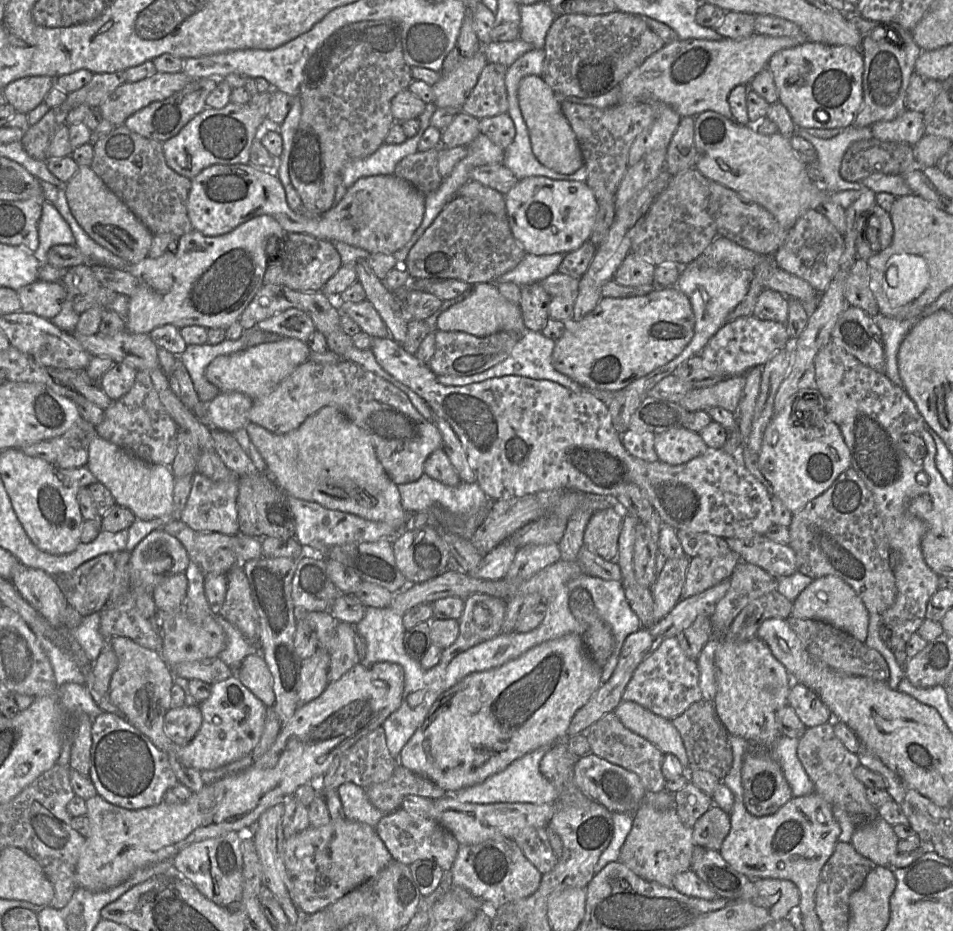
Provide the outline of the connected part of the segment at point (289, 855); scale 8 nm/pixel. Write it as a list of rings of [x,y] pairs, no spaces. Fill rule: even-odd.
[[[345,818],[320,827],[307,827],[284,840],[284,864],[293,899],[303,914],[312,914],[328,907],[349,891],[375,876],[392,860],[375,827]]]

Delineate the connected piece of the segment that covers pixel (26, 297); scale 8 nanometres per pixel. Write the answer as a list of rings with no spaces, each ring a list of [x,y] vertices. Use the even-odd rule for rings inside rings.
[[[37,280],[16,291],[21,311],[51,320],[61,310],[68,292],[60,282]]]

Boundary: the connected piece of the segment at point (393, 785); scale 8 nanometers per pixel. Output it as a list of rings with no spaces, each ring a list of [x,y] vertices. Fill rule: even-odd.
[[[397,763],[392,776],[382,783],[365,789],[369,801],[385,814],[399,808],[408,795],[437,799],[448,795],[429,778],[417,774]]]

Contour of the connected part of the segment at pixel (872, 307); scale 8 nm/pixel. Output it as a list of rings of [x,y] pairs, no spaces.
[[[857,258],[850,269],[844,286],[847,305],[861,308],[875,319],[879,308],[870,288],[869,268],[866,260]]]

